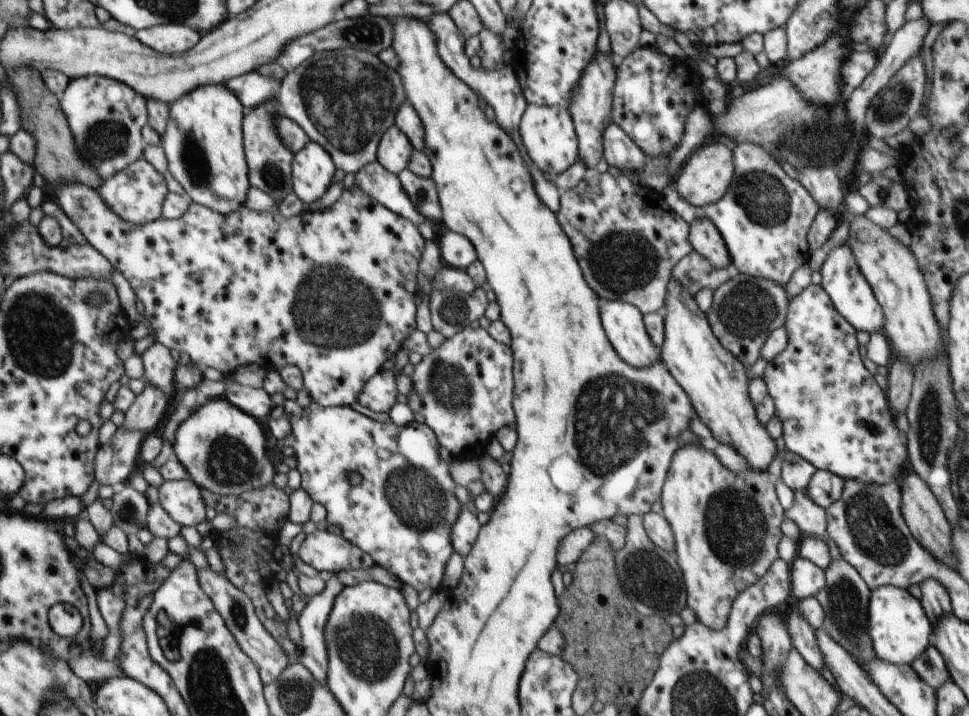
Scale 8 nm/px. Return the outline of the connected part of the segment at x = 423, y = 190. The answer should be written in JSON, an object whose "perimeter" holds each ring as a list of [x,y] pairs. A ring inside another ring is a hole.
{"perimeter":[[[408,168],[397,175],[419,214],[434,223],[443,223],[443,210],[435,180],[432,177],[418,176]]]}

